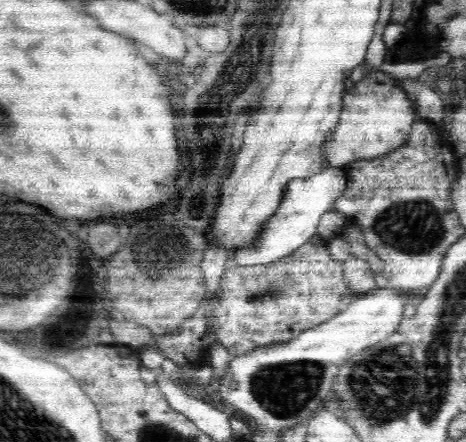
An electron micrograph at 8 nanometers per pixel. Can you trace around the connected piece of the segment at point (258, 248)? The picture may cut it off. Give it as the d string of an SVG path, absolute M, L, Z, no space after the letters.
M326 166L322 172L305 179L294 179L284 188L284 198L274 216L266 220L262 226L256 244L250 248L240 248L230 252L229 265L254 266L271 263L284 258L306 244L314 234L317 234L318 221L324 212L333 208L333 202L344 194L348 186L346 168Z

